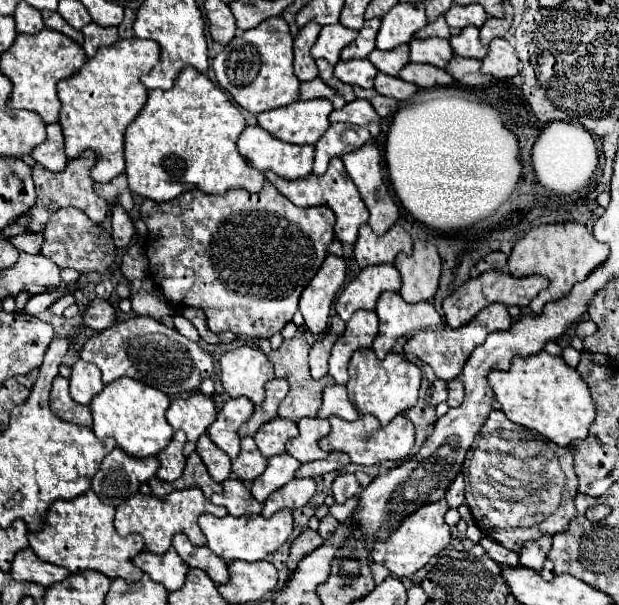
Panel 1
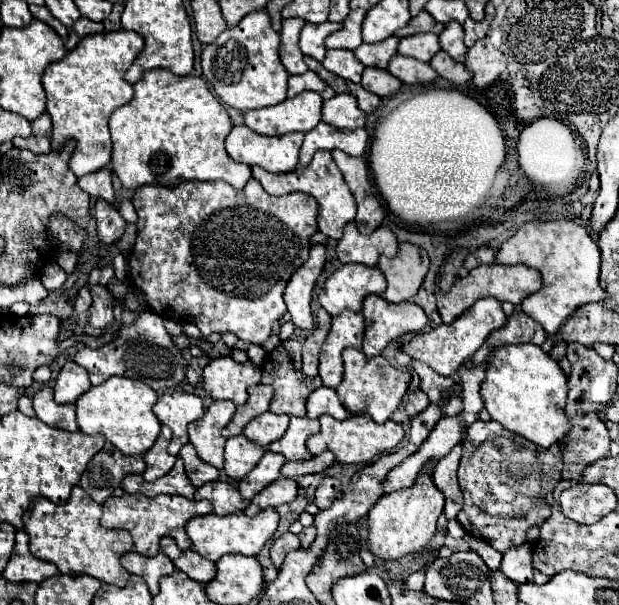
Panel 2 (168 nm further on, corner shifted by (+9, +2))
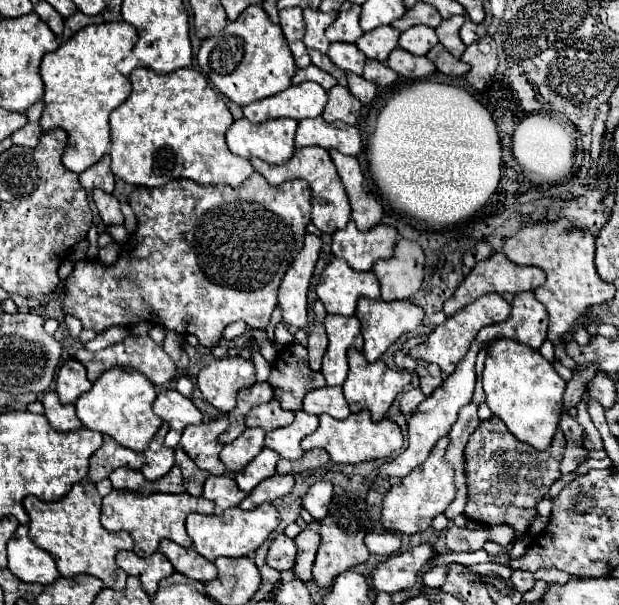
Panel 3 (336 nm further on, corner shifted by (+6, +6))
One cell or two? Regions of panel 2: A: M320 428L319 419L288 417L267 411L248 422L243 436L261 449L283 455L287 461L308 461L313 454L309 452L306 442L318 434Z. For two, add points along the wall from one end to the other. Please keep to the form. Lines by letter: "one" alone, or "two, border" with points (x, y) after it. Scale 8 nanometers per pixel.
A: two, border (290, 417), (281, 438), (273, 441), (267, 448)

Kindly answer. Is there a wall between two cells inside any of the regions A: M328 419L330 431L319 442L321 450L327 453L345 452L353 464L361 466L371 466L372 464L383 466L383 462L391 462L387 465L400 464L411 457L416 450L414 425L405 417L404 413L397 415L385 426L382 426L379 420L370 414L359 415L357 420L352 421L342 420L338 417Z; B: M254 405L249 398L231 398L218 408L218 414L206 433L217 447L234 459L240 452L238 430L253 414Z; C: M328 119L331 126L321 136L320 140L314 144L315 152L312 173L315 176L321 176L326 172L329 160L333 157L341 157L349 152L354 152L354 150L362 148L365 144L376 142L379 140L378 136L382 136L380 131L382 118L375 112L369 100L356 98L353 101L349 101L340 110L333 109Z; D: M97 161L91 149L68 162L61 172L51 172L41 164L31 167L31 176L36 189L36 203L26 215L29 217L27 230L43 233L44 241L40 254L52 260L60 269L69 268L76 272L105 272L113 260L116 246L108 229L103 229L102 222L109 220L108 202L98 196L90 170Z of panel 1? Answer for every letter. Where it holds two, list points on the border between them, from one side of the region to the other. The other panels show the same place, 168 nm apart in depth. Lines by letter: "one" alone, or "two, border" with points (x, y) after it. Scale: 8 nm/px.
A: one
B: one
C: two, border (331, 123), (346, 122), (360, 125), (376, 140)
D: two, border (100, 225), (95, 223), (81, 209), (65, 206), (57, 209), (48, 218), (43, 232)

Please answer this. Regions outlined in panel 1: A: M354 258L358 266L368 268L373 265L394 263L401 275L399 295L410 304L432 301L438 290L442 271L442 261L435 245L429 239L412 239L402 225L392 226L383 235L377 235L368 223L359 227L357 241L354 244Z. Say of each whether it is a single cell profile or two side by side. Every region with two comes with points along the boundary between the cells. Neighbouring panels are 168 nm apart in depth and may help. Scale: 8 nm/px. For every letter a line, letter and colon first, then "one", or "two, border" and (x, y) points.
A: two, border (415, 240), (412, 244), (412, 250), (408, 254), (401, 251), (393, 260), (394, 262)

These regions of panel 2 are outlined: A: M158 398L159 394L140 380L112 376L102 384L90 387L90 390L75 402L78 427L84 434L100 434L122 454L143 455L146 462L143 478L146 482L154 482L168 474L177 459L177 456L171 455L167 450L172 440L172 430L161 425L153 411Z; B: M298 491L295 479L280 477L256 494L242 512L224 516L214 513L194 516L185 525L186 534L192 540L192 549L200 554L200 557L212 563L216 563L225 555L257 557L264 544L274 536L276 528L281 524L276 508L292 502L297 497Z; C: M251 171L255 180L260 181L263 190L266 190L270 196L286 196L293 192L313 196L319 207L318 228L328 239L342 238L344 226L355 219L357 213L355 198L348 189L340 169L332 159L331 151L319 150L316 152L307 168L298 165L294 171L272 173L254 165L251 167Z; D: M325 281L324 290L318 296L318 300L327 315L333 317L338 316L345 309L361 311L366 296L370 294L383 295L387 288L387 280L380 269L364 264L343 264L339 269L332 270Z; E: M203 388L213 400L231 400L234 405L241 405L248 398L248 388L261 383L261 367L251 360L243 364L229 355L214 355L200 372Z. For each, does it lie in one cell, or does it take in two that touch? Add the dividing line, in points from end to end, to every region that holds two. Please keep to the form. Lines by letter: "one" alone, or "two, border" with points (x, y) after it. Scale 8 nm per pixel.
A: two, border (161, 425), (154, 443), (143, 455)
B: two, border (275, 508), (271, 506), (265, 507), (253, 516), (246, 514), (243, 510)
C: one
D: one
E: one

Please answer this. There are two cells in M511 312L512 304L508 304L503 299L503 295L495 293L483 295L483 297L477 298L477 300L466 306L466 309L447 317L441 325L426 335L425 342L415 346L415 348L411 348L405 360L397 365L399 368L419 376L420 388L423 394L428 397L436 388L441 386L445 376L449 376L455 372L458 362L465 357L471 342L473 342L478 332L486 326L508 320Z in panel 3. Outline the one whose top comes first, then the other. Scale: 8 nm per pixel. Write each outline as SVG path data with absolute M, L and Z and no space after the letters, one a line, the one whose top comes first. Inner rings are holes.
M495 293L483 295L483 297L477 298L477 300L466 306L466 309L447 317L441 325L426 335L425 342L411 348L408 355L414 360L426 360L426 362L436 364L442 370L444 376L449 376L455 372L458 362L467 354L470 344L478 332L486 326L508 320L511 312L512 304L508 304L503 299L503 295Z
M406 355L405 360L397 365L399 368L419 376L420 388L426 397L444 382L445 376L442 374L442 370L436 364L426 362L426 360L414 360L409 355Z

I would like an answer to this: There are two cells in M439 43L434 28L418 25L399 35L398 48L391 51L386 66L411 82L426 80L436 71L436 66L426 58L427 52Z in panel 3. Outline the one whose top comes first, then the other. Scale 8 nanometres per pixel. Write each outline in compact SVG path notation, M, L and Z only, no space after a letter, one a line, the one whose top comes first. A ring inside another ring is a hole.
M424 25L405 30L398 39L398 47L417 56L426 56L427 52L431 51L437 43L439 40L435 29Z
M400 47L391 51L386 59L386 66L394 70L398 77L404 76L411 82L426 80L426 77L433 75L436 71L435 64L426 56L411 54Z

